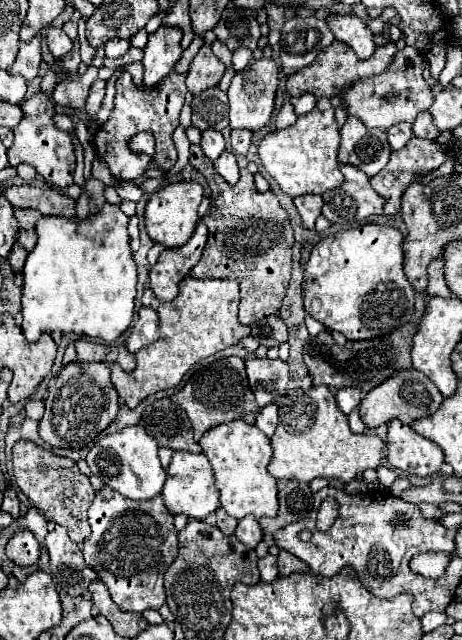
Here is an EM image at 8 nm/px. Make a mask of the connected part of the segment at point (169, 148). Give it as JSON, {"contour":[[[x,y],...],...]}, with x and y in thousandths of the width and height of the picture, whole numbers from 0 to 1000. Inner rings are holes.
{"contour":[[[268,113],[255,125],[251,125],[251,150],[247,150],[247,169],[238,184],[208,203],[203,209],[203,228],[208,228],[208,241],[212,247],[221,247],[242,275],[251,275],[255,281],[299,281],[312,275],[316,263],[325,259],[325,253],[333,253],[342,263],[351,266],[368,266],[381,256],[381,231],[372,225],[372,206],[385,197],[385,178],[398,166],[398,150],[403,150],[403,131],[398,131],[403,119],[372,113],[368,119],[359,119],[338,141],[329,138],[290,138],[294,131],[286,128],[286,119],[277,113]],[[307,203],[325,203],[338,216],[338,241],[333,247],[325,244],[294,244],[286,238],[277,238],[273,222],[286,209],[299,209]]]}

